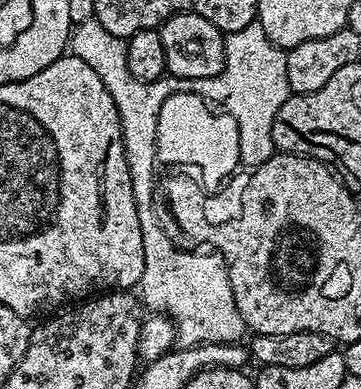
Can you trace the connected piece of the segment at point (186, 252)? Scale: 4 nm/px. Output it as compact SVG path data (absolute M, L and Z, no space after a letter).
M94 17L78 24L69 40L70 54L81 57L109 89L113 105L121 117L125 161L129 165L129 177L133 185L133 197L137 201L137 217L141 217L141 245L145 249L145 269L137 284L137 295L148 312L168 315L175 319L173 330L179 347L201 347L205 343L237 343L245 335L243 318L237 313L237 301L233 301L233 289L229 281L227 265L222 255L198 255L192 249L180 249L167 236L155 212L155 154L159 151L159 119L163 106L171 93L187 89L187 79L164 77L156 83L142 83L129 73L127 44Z

